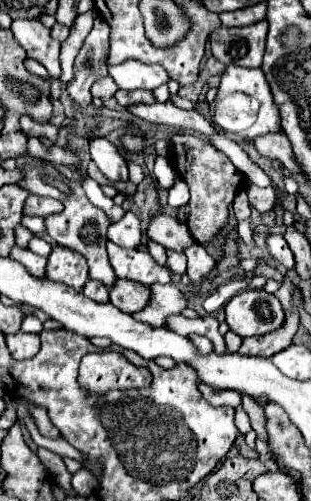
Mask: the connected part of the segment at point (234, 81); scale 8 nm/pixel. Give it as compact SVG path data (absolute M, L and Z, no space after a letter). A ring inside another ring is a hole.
M227 67L221 77L219 93L211 105L211 113L213 113L211 115L213 123L223 133L233 133L241 139L253 141L267 133L281 131L279 107L273 101L273 95L269 91L269 85L267 85L261 69L253 71L253 69L245 69L245 67Z

